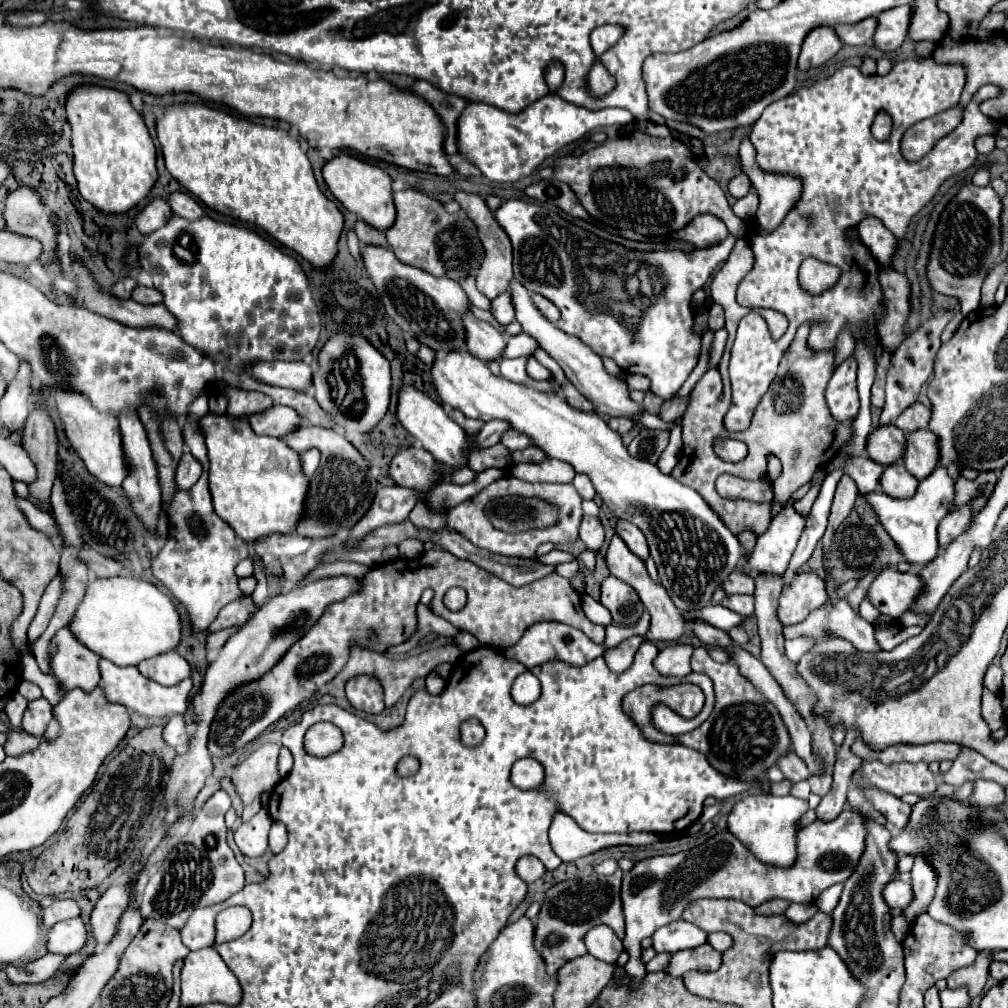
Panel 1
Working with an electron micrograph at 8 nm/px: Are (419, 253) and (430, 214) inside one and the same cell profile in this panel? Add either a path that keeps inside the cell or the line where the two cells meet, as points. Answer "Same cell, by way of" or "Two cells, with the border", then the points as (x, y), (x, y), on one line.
Same cell, by way of (417, 234)

